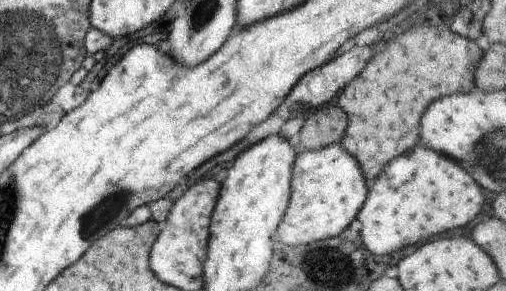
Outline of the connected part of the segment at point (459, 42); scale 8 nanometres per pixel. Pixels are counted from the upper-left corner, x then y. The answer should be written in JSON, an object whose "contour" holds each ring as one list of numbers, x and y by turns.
{"contour":[[437,26,413,27,391,39,385,51,377,51,363,67,363,71,353,81,347,83,342,94,339,95,337,104,348,117,348,126,340,144,351,157,357,160,367,182,372,182,392,159,405,153,417,143,419,117,431,101,445,97,449,93,471,93,476,88,473,71,479,59,483,57,483,53,484,51,477,47,475,41,461,37,449,29,439,29]]}

